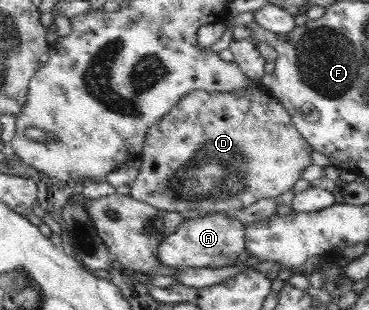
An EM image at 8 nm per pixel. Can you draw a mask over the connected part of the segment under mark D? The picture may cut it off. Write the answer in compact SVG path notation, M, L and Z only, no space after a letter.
M253 81L248 88L234 91L192 89L160 121L146 129L141 170L133 180L130 195L168 212L206 216L240 211L257 201L293 191L304 169L313 164L312 152L313 147L296 130L283 103L261 83Z

